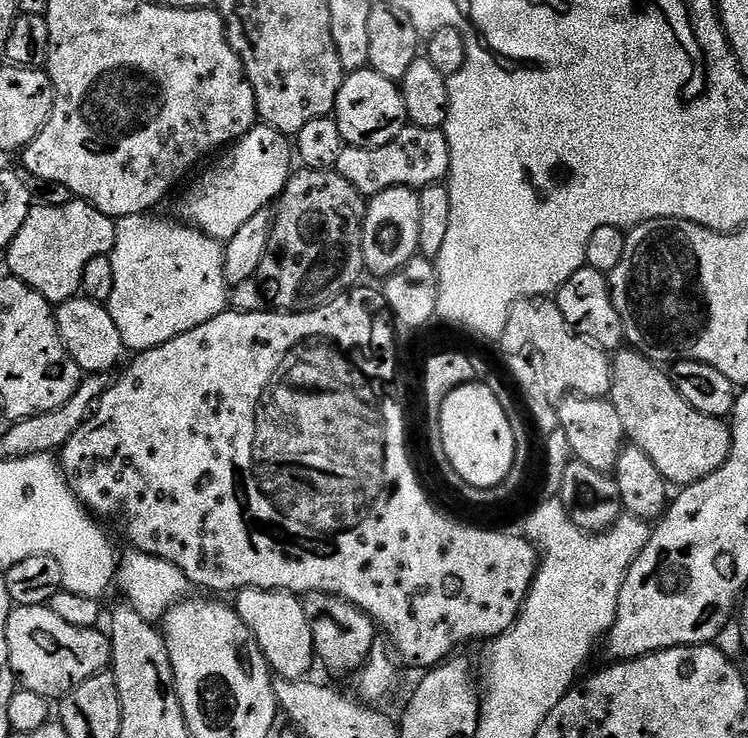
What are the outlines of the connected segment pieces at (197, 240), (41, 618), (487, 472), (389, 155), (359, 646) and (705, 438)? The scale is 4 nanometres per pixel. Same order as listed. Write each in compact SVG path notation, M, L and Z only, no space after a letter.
M155 215L121 216L116 220L116 241L110 253L114 266L114 294L106 305L129 353L139 354L178 334L202 326L229 307L231 311L262 312L266 301L255 279L230 285L224 276L224 244L187 223L155 220Z
M42 604L13 607L8 615L6 638L19 687L49 698L62 698L82 682L105 671L112 662L112 641L100 631L99 627L70 626L70 622L58 618L51 607Z
M471 382L457 386L445 401L442 402L440 412L441 438L446 457L450 460L451 465L458 470L458 474L460 474L470 486L487 489L501 484L510 474L510 470L516 467L516 447L514 446L514 430L510 430L510 418L506 418L506 410L502 410L502 402L498 402L498 398L493 394L491 387L489 387L487 383L478 383L479 382Z
M415 126L404 128L402 134L398 134L398 138L394 138L394 142L386 142L386 146L378 146L377 148L344 147L342 154L338 154L338 162L334 169L365 198L377 196L382 194L382 190L390 190L391 188L415 188L417 190L429 188L432 184L447 181L448 173L451 170L450 146L443 131L439 128L418 128Z
M314 592L305 595L303 601L306 618L312 623L317 661L321 665L324 663L332 672L349 672L349 674L359 672L364 667L365 662L371 658L373 648L377 647L378 626L358 606L354 606L337 596L331 596L325 592Z
M617 351L612 360L610 399L614 410L618 410L622 417L625 437L653 460L654 466L662 470L669 485L687 486L718 471L728 461L732 449L731 427L719 416L707 416L694 410L694 406L690 406L690 402L686 402L686 398L678 394L671 375L665 369L663 372L659 363L649 360L638 351L624 351Z

